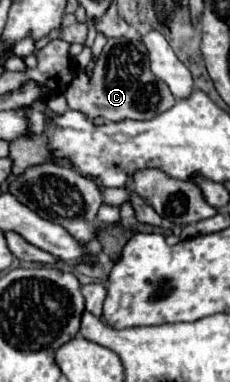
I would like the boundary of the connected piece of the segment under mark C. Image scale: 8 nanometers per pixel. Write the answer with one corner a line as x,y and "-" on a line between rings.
107,39
107,45
95,61
93,75
77,71
65,89
65,99
69,107
89,117
103,117
105,121
151,119
175,103
167,83
151,73
145,45
129,39

